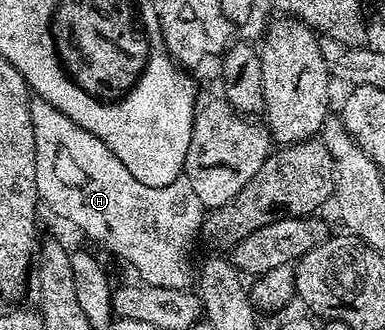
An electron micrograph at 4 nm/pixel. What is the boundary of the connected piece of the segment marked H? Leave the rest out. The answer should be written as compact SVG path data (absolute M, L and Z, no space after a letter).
M37 97L30 100L32 129L36 137L36 189L38 198L52 210L58 211L62 219L67 219L74 227L79 227L90 239L99 243L103 252L111 256L119 255L126 263L131 263L139 271L141 282L154 287L187 289L192 283L192 271L186 268L186 255L182 249L189 245L190 235L197 236L204 218L204 208L196 189L185 177L179 177L161 185L132 177L124 169L124 161L108 149L108 145L98 143L88 129L80 129L76 121L64 117L60 109L48 101Z

